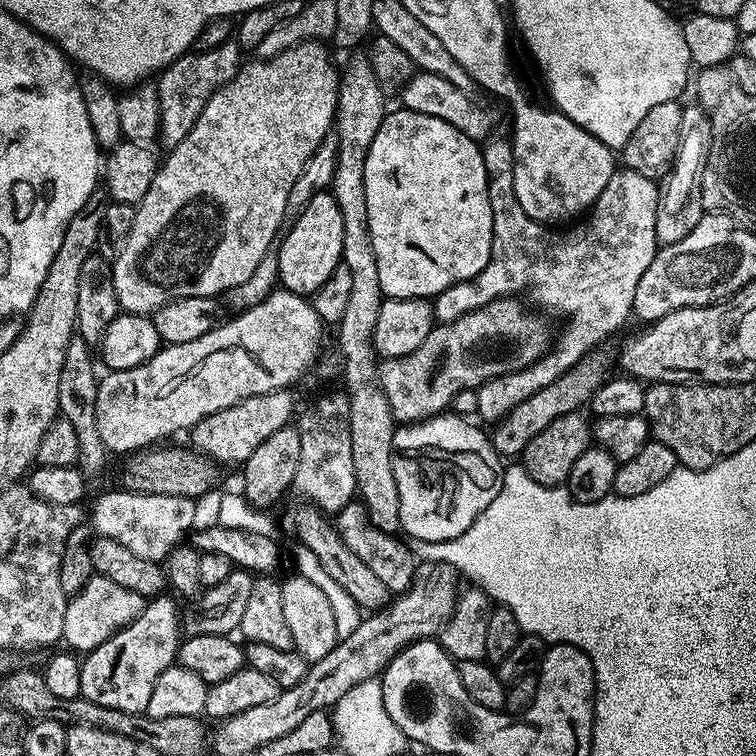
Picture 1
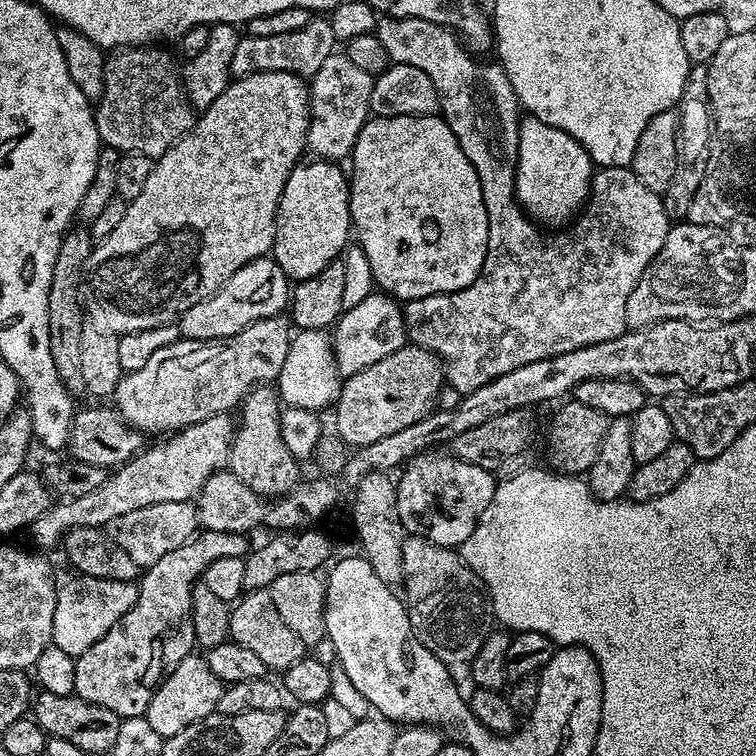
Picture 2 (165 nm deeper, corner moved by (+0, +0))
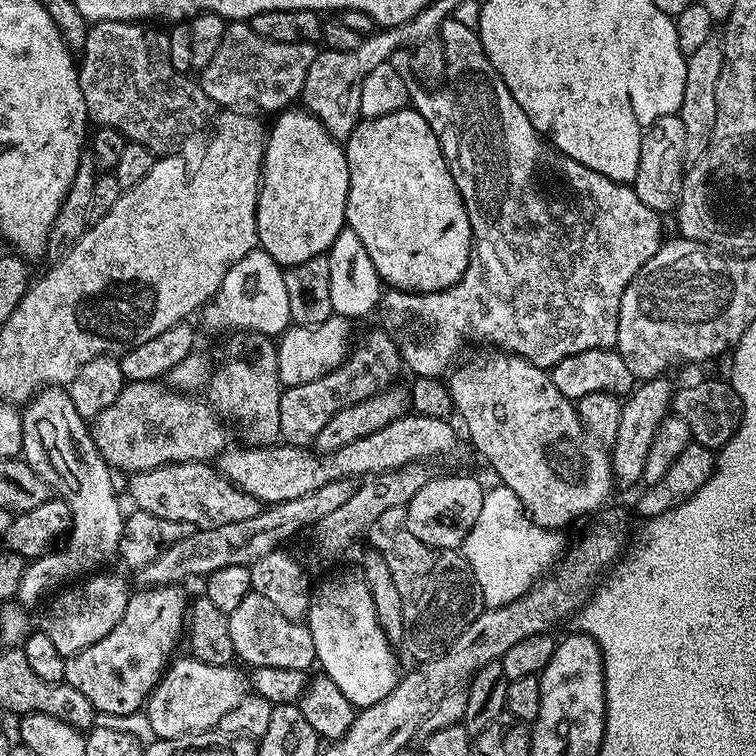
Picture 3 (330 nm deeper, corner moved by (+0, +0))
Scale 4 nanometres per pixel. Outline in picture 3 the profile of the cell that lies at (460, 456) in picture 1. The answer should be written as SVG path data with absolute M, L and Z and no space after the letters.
M472 476L429 478L426 486L422 486L422 490L418 490L418 494L414 494L406 506L410 534L432 548L459 549L474 522L478 522L485 491L485 485L480 485Z

